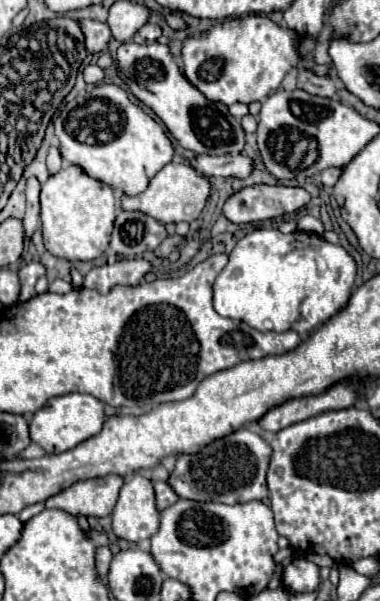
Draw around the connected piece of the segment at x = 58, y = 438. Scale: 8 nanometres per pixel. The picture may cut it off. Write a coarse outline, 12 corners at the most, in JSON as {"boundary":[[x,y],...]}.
{"boundary":[[85,393],[49,399],[31,419],[31,439],[63,453],[105,423]]}

